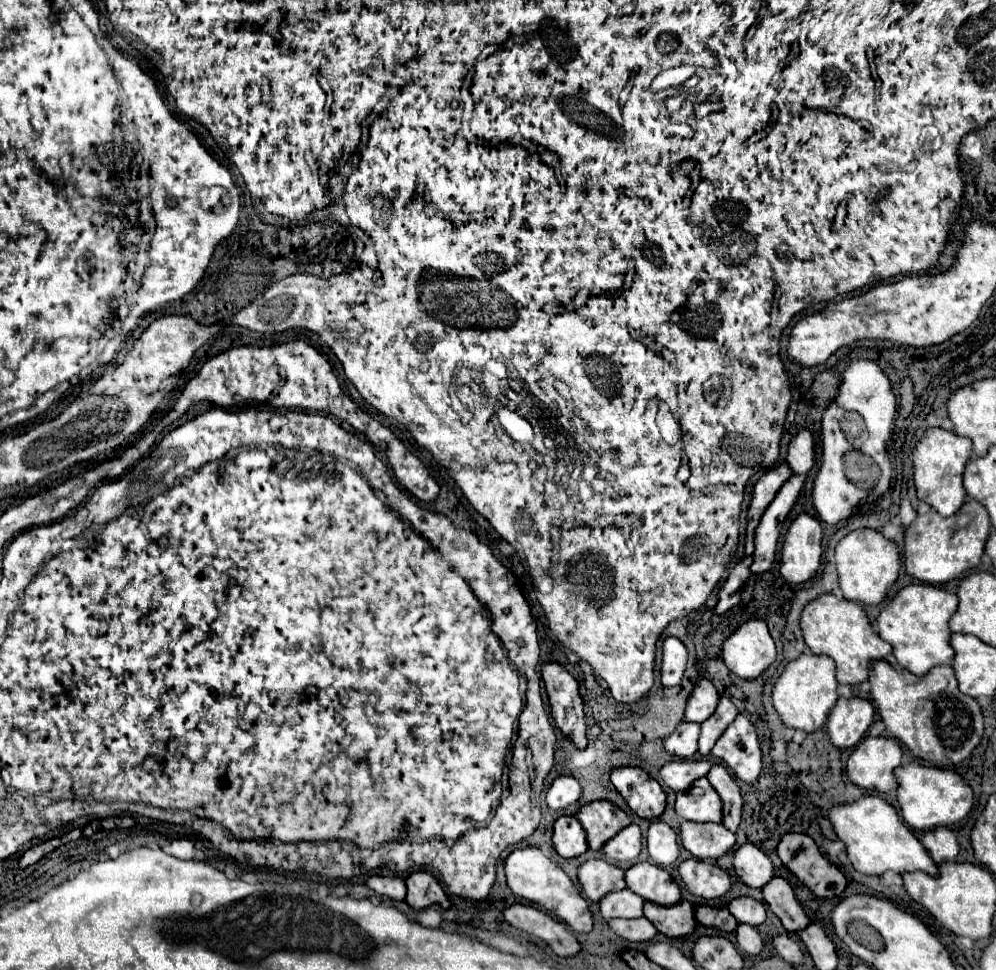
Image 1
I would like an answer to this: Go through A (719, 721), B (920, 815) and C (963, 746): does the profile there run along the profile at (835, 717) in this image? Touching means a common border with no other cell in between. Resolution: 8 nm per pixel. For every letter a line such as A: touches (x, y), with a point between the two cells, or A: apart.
A: apart
B: apart
C: touches (873, 704)

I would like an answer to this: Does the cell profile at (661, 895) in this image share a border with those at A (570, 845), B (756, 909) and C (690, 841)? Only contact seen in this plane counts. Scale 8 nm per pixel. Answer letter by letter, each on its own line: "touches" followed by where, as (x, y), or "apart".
A: apart
B: apart
C: apart

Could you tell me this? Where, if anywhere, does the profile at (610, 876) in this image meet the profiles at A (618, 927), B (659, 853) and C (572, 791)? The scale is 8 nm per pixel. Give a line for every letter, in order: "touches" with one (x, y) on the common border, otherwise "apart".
A: apart
B: apart
C: apart

